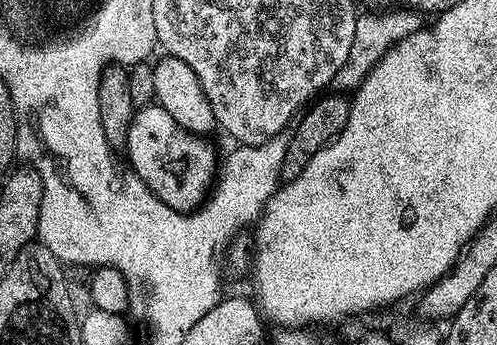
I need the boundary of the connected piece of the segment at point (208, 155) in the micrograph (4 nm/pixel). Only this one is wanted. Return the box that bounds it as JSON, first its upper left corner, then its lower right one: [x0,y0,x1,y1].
[124,103,216,212]

